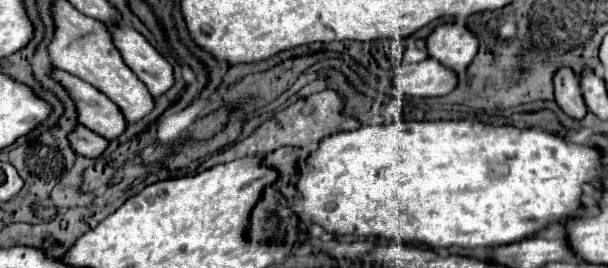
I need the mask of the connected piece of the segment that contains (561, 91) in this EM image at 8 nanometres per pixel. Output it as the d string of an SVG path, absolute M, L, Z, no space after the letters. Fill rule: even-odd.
M559 70L555 74L555 102L567 116L571 116L575 120L585 118L587 106L581 96L579 80L573 78L571 70Z

